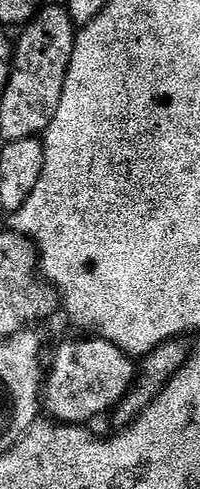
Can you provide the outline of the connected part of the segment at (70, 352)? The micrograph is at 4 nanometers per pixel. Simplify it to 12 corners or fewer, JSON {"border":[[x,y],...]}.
{"border":[[108,339],[50,356],[42,406],[87,425],[131,391],[137,363]]}

